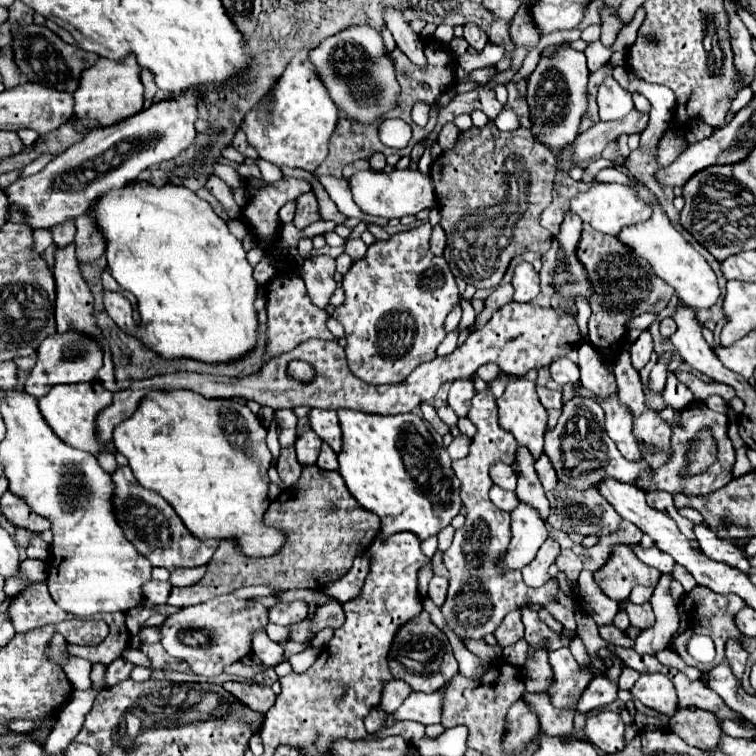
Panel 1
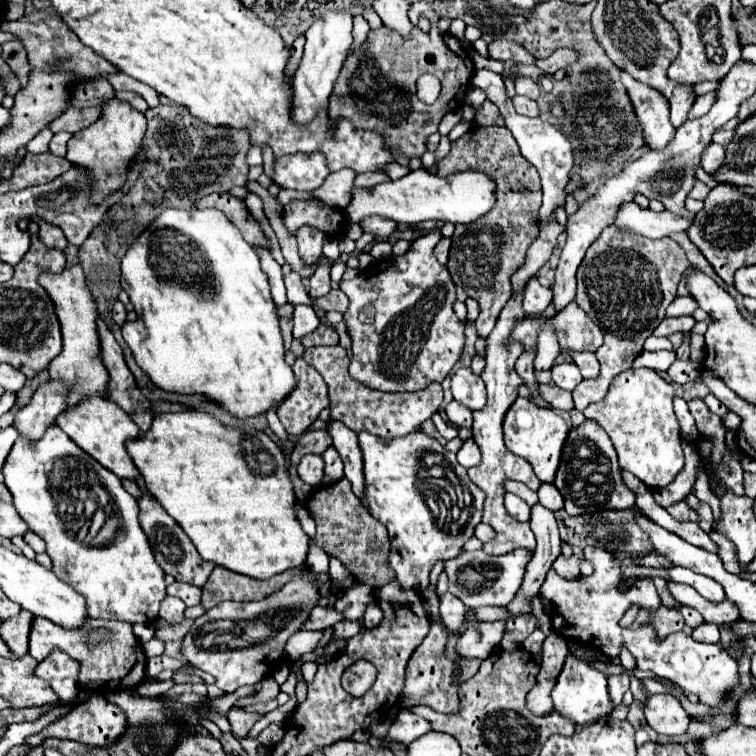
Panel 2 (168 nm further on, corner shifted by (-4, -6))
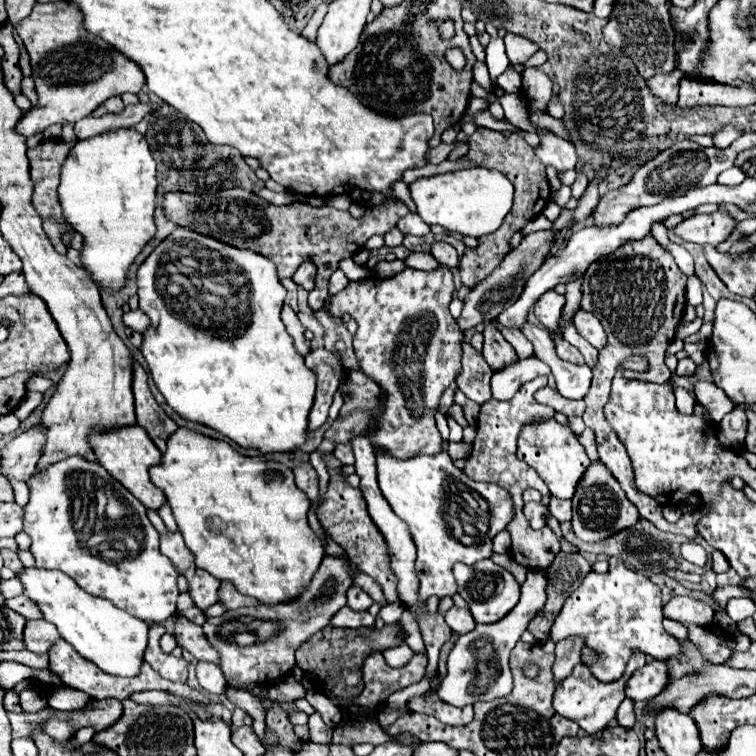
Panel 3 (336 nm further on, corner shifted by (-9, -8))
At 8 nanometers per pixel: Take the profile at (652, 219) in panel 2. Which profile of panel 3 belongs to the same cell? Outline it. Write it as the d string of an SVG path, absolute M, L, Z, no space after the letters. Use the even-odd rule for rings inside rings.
M714 211L708 215L694 215L684 219L674 233L684 241L692 241L698 245L720 245L734 231L736 221L728 211Z

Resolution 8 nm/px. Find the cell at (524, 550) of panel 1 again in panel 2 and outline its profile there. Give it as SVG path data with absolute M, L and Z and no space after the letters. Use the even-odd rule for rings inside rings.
M515 549L515 553L499 557L483 555L483 551L463 551L459 557L445 561L445 573L449 575L449 591L459 597L467 607L509 605L509 601L519 591L523 573L527 571L527 561L531 561L531 553L527 553L527 549Z

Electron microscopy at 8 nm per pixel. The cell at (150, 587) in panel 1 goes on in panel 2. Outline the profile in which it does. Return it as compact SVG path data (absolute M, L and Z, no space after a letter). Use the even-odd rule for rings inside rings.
M167 595L163 601L161 601L161 607L159 607L159 617L167 619L171 625L173 623L181 623L183 621L183 611L185 611L185 603L177 597L171 597Z

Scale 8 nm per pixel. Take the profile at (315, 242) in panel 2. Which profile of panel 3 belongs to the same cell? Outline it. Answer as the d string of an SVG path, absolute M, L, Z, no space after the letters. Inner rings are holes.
M302 263L300 269L294 273L294 283L304 287L306 291L312 291L314 287L314 277L316 277L316 267L312 263Z

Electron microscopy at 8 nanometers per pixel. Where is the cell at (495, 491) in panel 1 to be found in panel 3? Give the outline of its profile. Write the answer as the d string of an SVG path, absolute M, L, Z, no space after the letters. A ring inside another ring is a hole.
M526 503L524 505L524 515L526 515L532 529L540 529L540 527L546 525L546 519L548 519L550 511L544 503Z

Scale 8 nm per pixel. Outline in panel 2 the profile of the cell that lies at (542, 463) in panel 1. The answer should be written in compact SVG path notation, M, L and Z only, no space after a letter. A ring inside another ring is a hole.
M541 483L539 491L539 503L545 505L547 509L551 511L557 511L557 509L563 509L563 497L559 493L559 489L555 489L555 485L547 485L547 483Z

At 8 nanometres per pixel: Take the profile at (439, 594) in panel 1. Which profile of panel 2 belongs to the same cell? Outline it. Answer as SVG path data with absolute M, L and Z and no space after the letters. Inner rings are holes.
M449 591L439 595L439 613L451 633L461 631L465 605L463 605L463 601L459 601L459 597L453 597L453 593L449 593Z

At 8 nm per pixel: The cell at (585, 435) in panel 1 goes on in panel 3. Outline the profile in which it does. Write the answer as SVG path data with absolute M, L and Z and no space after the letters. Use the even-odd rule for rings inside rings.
M602 461L588 467L586 475L582 477L572 497L572 507L574 507L572 527L576 537L582 541L604 541L608 539L608 535L628 529L638 521L636 507L626 499L622 487L616 483L614 475L604 467Z

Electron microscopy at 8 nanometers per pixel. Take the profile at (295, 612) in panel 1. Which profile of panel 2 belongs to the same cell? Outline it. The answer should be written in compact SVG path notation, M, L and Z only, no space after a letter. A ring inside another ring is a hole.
M315 607L311 609L307 621L303 623L303 629L329 629L331 625L335 625L337 621L341 621L343 617L333 609L333 607Z

